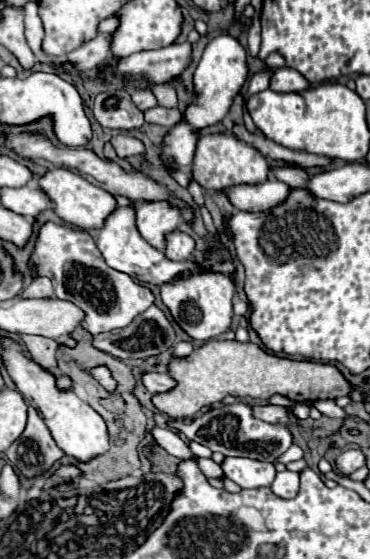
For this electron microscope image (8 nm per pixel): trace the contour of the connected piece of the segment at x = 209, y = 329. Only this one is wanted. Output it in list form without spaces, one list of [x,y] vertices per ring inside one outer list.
[[[197,271],[187,277],[175,277],[169,283],[161,285],[161,299],[169,307],[173,319],[181,325],[181,329],[197,339],[197,341],[209,341],[221,333],[225,333],[231,325],[233,315],[233,301],[235,295],[235,281],[231,275],[225,273],[213,273],[213,271]]]

